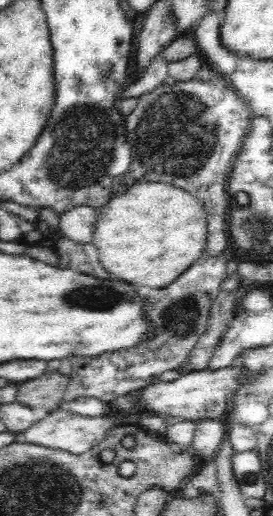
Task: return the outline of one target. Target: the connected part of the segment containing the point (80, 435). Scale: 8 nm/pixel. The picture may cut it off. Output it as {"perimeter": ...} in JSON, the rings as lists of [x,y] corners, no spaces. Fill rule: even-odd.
{"perimeter":[[[60,408],[56,412],[48,412],[41,420],[34,422],[26,431],[20,434],[19,440],[54,450],[68,451],[73,455],[80,455],[96,445],[109,427],[119,425],[113,423],[107,415],[83,416],[70,412],[65,408]]]}

